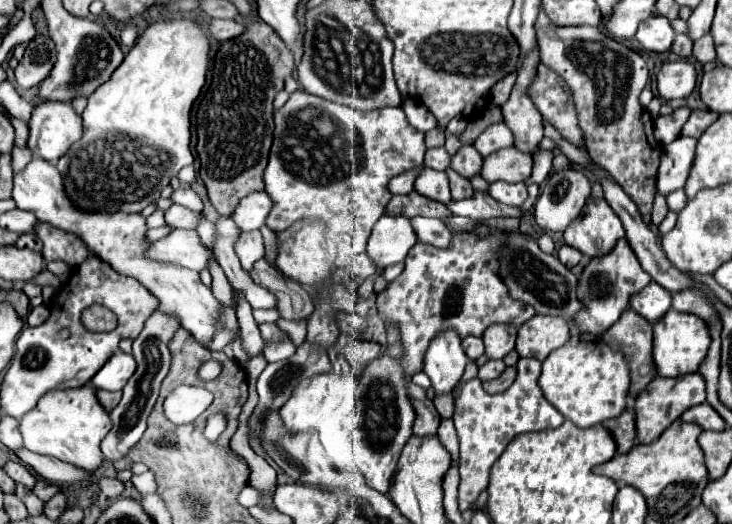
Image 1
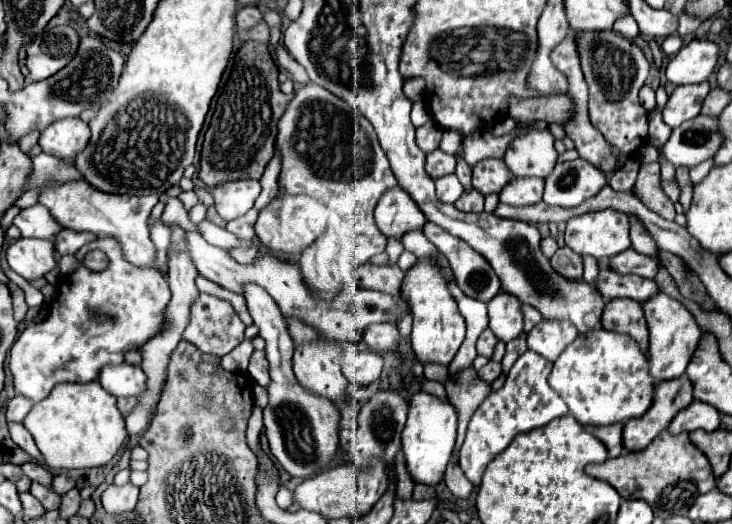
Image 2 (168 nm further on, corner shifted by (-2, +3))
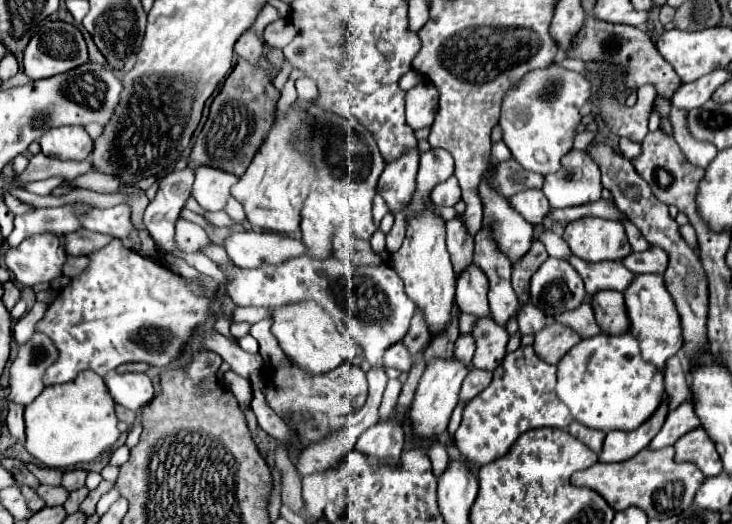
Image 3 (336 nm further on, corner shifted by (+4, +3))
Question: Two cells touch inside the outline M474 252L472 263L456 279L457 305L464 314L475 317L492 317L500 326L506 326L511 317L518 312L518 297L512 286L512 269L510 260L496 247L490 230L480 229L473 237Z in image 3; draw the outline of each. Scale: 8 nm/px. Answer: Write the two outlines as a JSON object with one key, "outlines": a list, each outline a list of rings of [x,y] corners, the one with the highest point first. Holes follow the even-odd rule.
{"outlines":[[[[480,229],[473,237],[472,263],[487,275],[489,281],[488,302],[491,317],[500,326],[506,326],[518,312],[518,297],[512,286],[510,260],[496,247],[490,230]]],[[[471,263],[456,279],[455,301],[461,312],[475,317],[491,317],[488,290],[487,275]]]]}

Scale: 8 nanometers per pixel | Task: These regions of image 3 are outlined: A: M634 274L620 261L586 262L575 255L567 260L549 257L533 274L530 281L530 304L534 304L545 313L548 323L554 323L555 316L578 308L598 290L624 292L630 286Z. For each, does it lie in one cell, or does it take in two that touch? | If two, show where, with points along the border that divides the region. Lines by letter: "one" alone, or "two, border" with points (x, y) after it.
A: two, border (567, 260), (582, 280), (584, 290), (589, 297)

